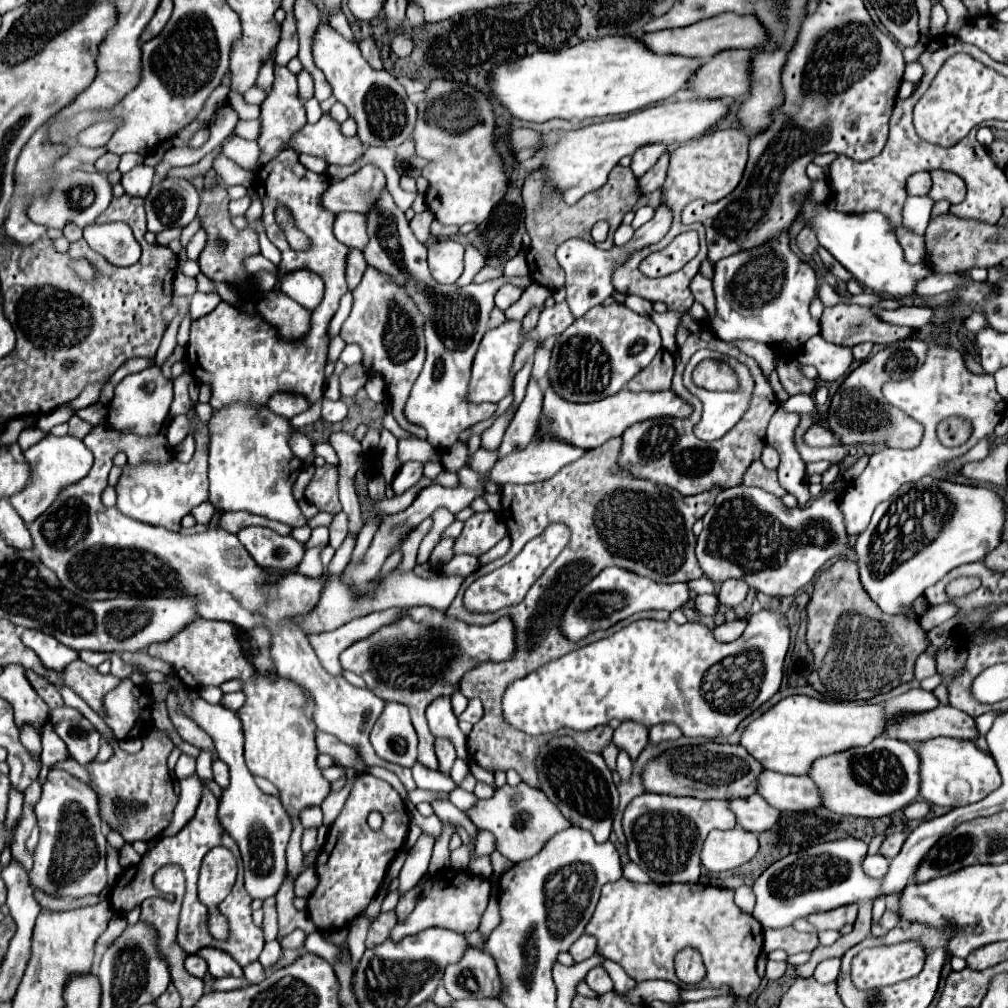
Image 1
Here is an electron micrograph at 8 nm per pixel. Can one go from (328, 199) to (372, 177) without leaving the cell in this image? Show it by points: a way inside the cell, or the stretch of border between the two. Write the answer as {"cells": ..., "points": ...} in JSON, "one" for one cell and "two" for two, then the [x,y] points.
{"cells":"one","points":[[350,189]]}

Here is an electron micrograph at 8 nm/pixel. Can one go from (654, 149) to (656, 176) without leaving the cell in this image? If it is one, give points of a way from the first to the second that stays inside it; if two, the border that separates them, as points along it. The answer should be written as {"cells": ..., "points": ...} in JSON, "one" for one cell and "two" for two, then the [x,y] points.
{"cells":"two","points":[[638,179],[641,178],[643,174],[646,174],[652,167],[655,167],[656,163],[659,161],[659,158],[662,158],[663,154],[668,153]]}

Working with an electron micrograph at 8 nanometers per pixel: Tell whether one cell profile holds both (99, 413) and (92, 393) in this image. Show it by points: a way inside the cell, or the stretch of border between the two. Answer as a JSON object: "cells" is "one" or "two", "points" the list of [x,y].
{"cells":"two","points":[[74,411],[77,411],[79,408],[92,406],[93,404],[100,402]]}

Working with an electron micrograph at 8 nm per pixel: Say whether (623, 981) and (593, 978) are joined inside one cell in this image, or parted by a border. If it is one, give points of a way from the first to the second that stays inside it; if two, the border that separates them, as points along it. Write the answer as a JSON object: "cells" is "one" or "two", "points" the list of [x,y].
{"cells":"two","points":[[602,965],[603,968],[605,968],[605,970],[609,973],[609,976],[613,981],[614,991]]}

